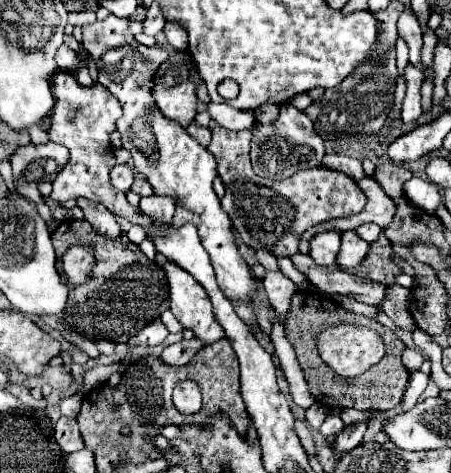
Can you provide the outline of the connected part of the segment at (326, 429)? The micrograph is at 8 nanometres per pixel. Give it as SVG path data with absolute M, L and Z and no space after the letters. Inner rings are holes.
M329 415L329 417L323 421L323 425L321 425L319 431L321 431L321 435L331 437L331 435L339 433L343 427L345 427L345 425L343 425L343 421L341 421L339 415Z

